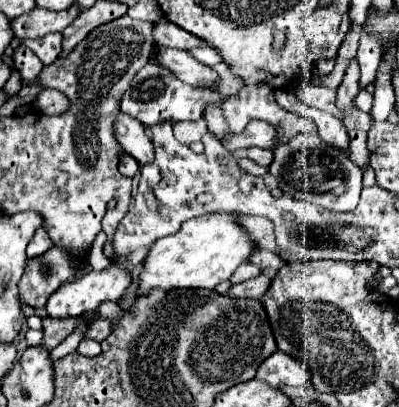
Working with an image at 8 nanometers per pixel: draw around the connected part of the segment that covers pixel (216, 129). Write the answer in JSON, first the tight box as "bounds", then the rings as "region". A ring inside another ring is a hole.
{"bounds":[205,107,229,139],"region":[[[215,107],[215,109],[207,109],[205,119],[207,119],[207,127],[209,127],[209,131],[211,131],[217,139],[221,139],[225,133],[229,133],[229,127],[227,127],[227,123],[225,123],[225,119],[223,119],[219,107]]]}

